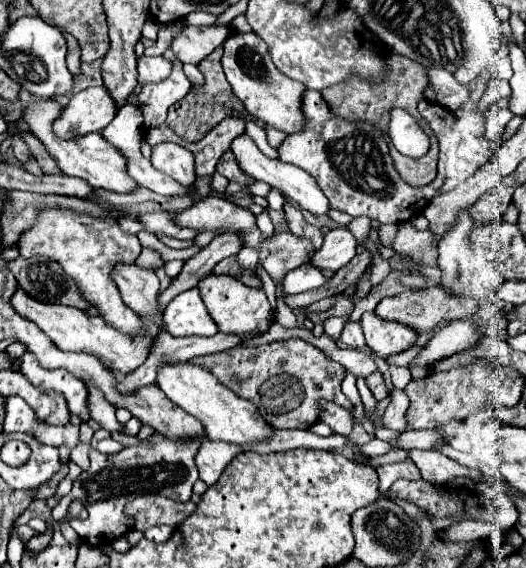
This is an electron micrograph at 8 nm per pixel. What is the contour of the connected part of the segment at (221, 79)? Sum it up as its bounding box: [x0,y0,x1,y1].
[167,47,245,141]

